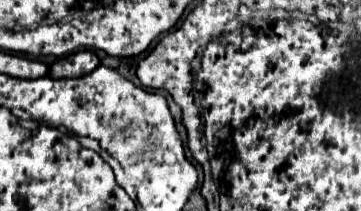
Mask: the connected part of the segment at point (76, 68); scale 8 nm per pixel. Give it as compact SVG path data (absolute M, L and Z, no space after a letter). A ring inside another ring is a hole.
M76 51L72 55L66 55L58 59L50 67L50 77L52 79L76 79L92 73L100 65L100 59L92 51Z

